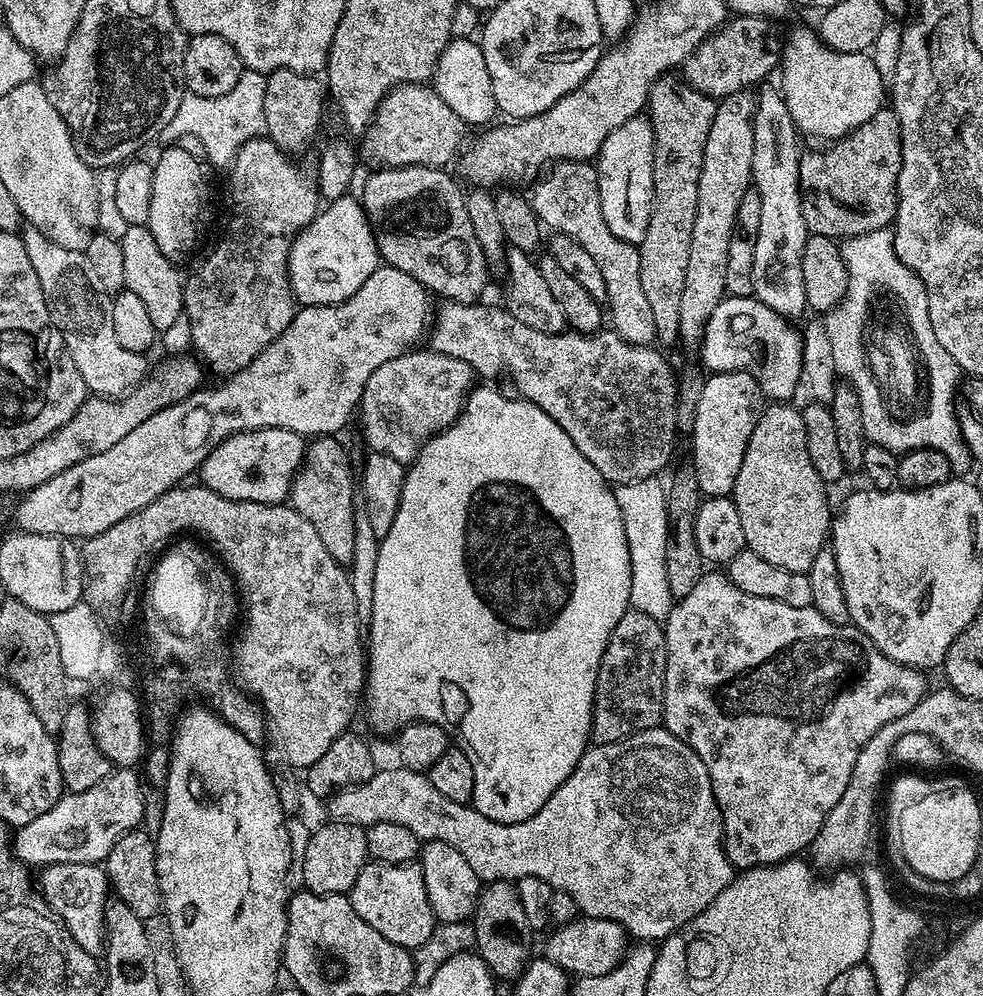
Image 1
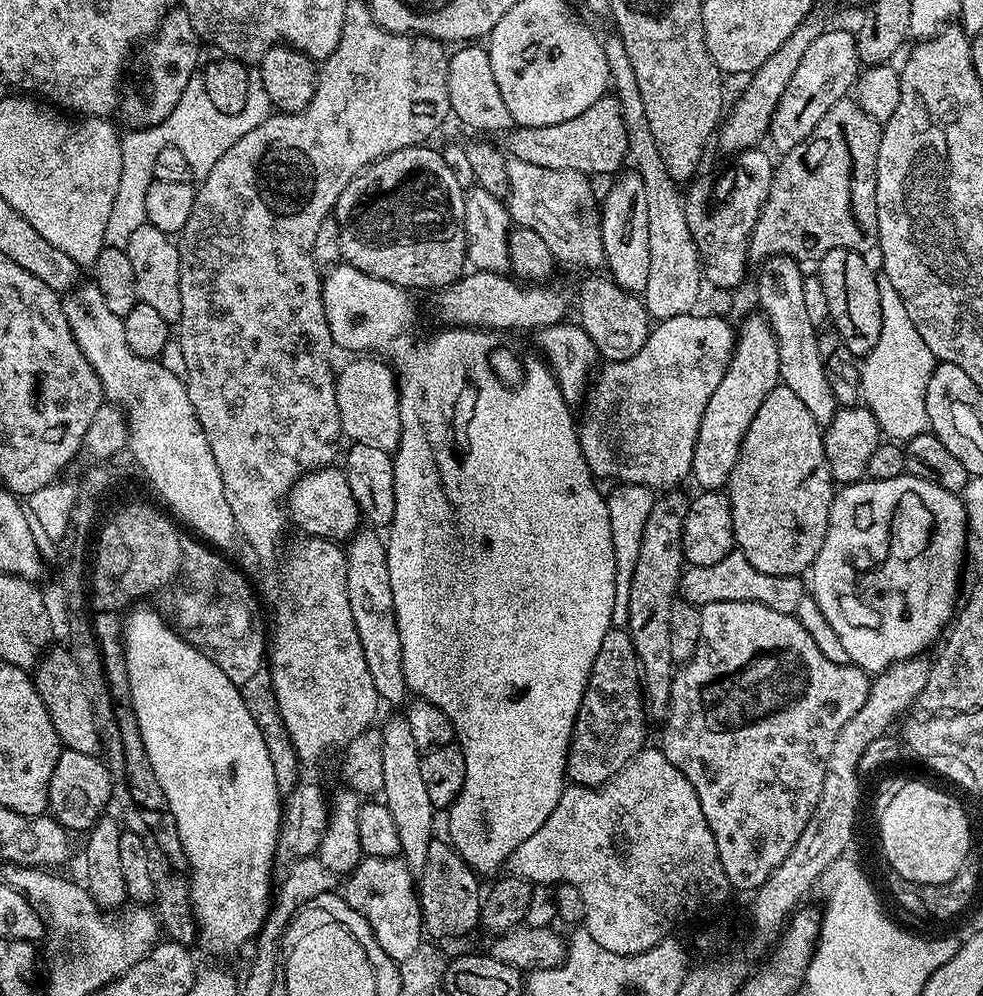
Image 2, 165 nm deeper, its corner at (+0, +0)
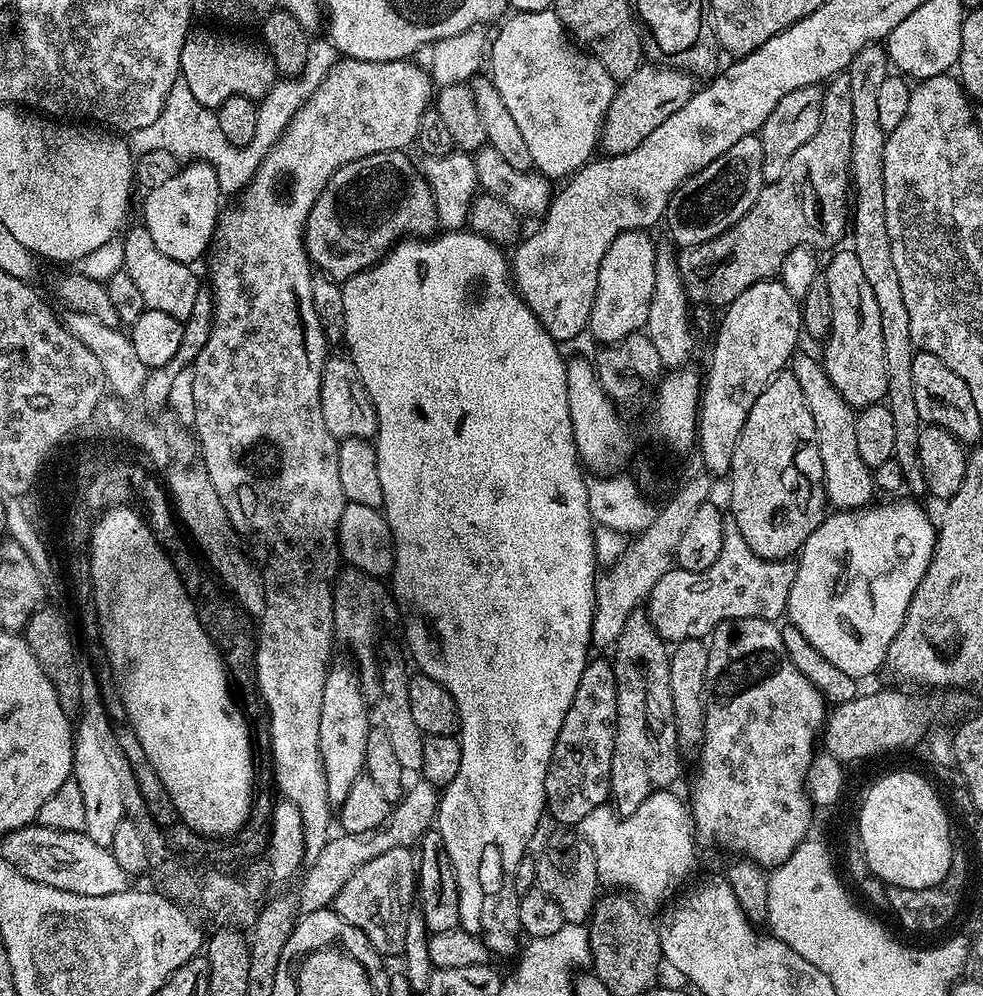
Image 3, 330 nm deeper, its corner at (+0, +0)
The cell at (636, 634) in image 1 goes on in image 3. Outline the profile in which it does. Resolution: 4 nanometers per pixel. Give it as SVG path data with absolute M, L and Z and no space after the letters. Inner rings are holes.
M589 659L582 682L578 682L578 690L574 690L574 702L570 702L570 710L566 710L562 730L558 730L554 754L550 754L550 766L546 770L546 812L558 823L578 826L590 810L609 803L617 714L618 690L612 660Z

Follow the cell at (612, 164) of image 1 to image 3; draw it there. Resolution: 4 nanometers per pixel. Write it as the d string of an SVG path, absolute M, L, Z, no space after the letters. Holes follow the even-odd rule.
M645 229L626 230L610 242L602 266L598 266L598 290L594 294L594 306L590 310L587 331L592 332L601 345L619 344L621 340L641 331L647 325L650 314L650 298L654 298L654 266L657 241L651 240Z

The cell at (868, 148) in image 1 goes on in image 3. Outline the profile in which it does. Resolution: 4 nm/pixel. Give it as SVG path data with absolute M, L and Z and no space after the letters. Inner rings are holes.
M841 74L827 81L818 130L814 130L814 138L810 138L810 142L798 146L794 158L790 158L790 166L786 166L786 174L782 174L780 180L765 183L754 206L750 206L750 210L746 210L746 214L742 214L742 218L738 218L738 222L730 226L730 230L718 234L718 238L710 238L710 242L679 249L676 265L693 305L709 304L712 308L723 310L730 302L734 302L734 298L738 298L738 294L742 294L742 290L754 286L754 282L773 279L790 250L832 250L839 245L836 243L843 236L845 239L850 228L850 150L853 130L854 109L850 103L850 78Z

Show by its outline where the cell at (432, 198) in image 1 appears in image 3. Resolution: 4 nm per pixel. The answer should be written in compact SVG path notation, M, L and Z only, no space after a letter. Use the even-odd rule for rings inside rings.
M393 151L370 154L358 158L348 165L336 168L329 175L322 194L310 210L310 218L304 227L304 245L308 259L317 269L320 268L329 280L343 282L354 274L373 268L384 259L401 240L405 238L428 238L440 228L440 218L432 191L423 175L412 165L407 151Z

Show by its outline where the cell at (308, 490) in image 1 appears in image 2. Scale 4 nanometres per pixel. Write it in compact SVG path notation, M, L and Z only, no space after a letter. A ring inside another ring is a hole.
M364 526L347 541L346 594L350 594L350 614L354 614L354 626L362 642L362 654L366 654L366 666L370 669L374 690L385 705L403 705L410 693L402 670L402 640L394 614L394 594L390 590L388 549L385 541L375 535L379 536L371 527Z

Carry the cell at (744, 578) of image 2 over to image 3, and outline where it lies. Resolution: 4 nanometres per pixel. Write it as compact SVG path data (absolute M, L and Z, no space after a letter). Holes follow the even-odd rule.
M728 518L724 521L724 533L722 534L722 554L718 554L718 562L714 562L714 566L710 566L710 570L702 570L701 572L691 572L690 570L682 570L678 566L674 566L666 574L662 574L662 578L658 578L658 582L654 586L654 590L649 594L646 601L646 611L650 622L654 626L654 630L666 642L673 645L681 644L684 640L704 640L711 637L712 631L716 629L722 622L727 620L741 620L742 618L762 618L763 620L779 621L781 617L788 611L788 599L790 598L790 586L794 586L794 578L796 577L796 560L789 558L787 560L767 560L758 554L754 554L754 550L750 550L750 546L746 546L746 538L742 538L742 530L738 530L736 523Z

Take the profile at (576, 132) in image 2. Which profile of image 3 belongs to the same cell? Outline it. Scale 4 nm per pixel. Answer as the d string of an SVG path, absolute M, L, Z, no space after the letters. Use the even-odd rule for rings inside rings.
M644 62L630 78L619 81L610 110L606 110L604 124L600 127L599 147L607 155L617 156L642 146L642 138L647 138L653 130L658 130L674 110L682 110L690 102L694 91L693 77L689 73L661 66L655 62Z

